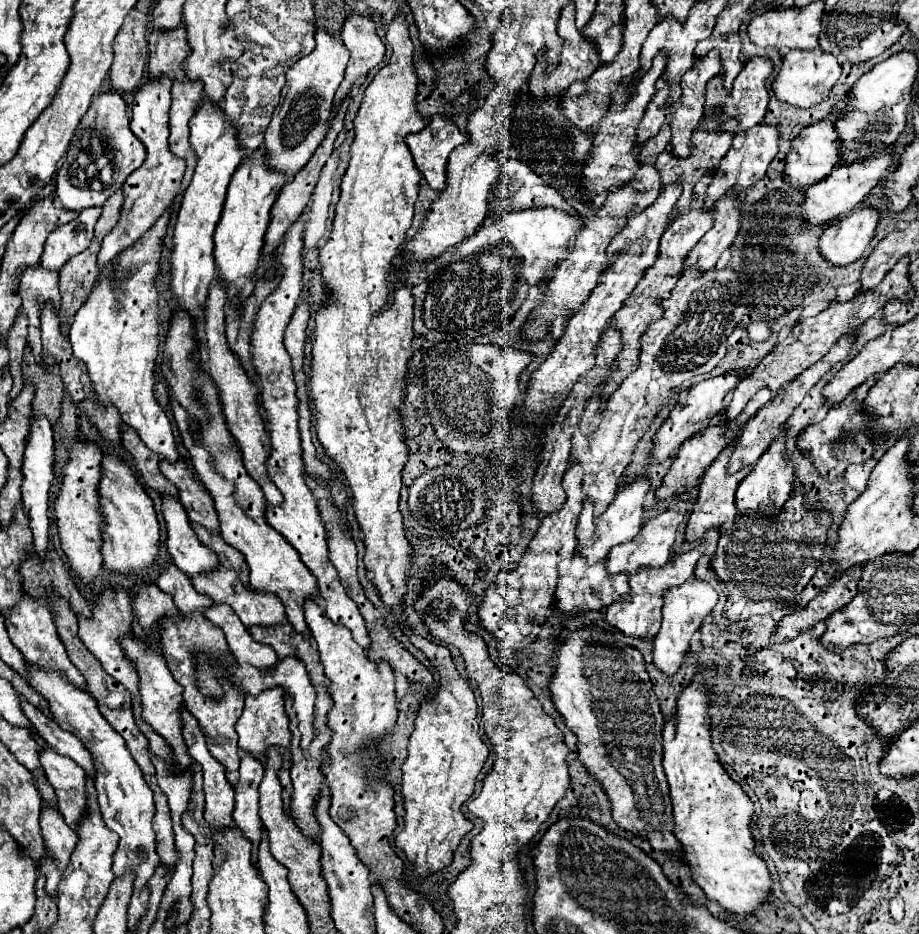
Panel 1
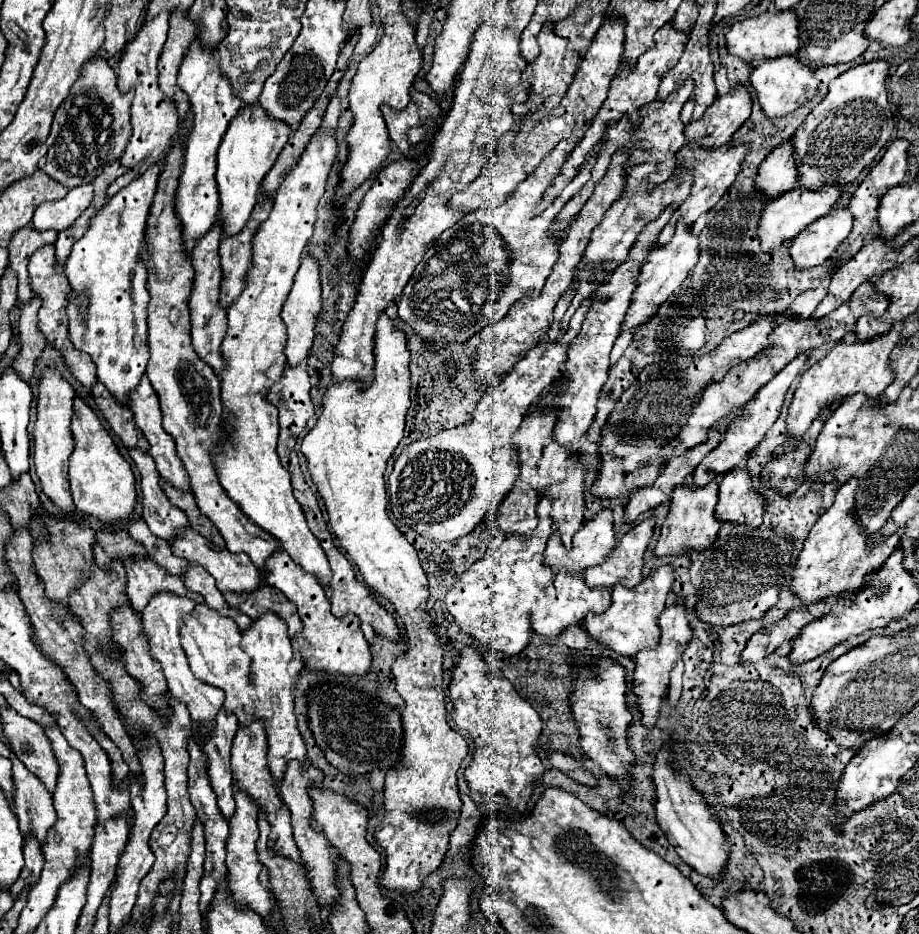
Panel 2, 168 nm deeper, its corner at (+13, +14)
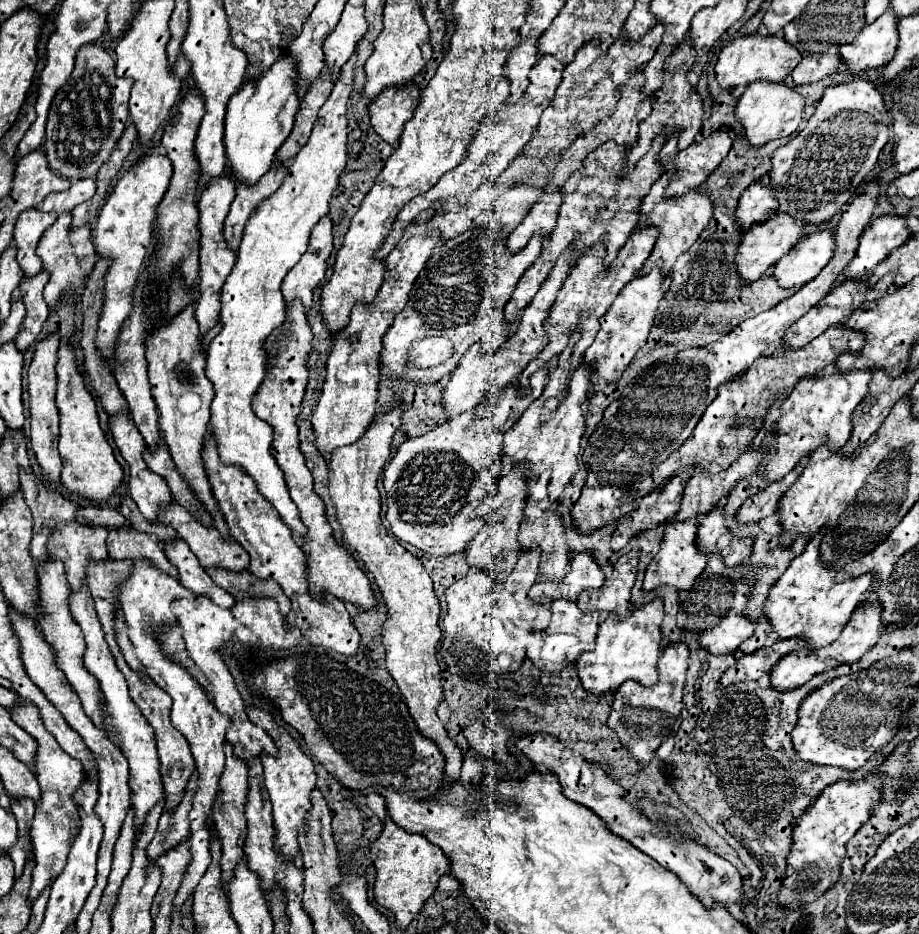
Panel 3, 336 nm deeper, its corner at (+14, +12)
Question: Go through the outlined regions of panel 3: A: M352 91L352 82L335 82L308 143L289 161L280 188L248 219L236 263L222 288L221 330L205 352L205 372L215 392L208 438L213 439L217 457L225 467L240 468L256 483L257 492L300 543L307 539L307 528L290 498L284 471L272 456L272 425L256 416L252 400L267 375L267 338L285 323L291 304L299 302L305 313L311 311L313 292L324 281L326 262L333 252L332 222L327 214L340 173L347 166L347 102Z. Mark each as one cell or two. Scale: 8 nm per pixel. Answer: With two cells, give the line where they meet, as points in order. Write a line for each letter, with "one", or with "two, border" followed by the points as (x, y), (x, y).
A: two, border (326, 215), (311, 230), (306, 249), (283, 277), (280, 290), (283, 302), (287, 306)

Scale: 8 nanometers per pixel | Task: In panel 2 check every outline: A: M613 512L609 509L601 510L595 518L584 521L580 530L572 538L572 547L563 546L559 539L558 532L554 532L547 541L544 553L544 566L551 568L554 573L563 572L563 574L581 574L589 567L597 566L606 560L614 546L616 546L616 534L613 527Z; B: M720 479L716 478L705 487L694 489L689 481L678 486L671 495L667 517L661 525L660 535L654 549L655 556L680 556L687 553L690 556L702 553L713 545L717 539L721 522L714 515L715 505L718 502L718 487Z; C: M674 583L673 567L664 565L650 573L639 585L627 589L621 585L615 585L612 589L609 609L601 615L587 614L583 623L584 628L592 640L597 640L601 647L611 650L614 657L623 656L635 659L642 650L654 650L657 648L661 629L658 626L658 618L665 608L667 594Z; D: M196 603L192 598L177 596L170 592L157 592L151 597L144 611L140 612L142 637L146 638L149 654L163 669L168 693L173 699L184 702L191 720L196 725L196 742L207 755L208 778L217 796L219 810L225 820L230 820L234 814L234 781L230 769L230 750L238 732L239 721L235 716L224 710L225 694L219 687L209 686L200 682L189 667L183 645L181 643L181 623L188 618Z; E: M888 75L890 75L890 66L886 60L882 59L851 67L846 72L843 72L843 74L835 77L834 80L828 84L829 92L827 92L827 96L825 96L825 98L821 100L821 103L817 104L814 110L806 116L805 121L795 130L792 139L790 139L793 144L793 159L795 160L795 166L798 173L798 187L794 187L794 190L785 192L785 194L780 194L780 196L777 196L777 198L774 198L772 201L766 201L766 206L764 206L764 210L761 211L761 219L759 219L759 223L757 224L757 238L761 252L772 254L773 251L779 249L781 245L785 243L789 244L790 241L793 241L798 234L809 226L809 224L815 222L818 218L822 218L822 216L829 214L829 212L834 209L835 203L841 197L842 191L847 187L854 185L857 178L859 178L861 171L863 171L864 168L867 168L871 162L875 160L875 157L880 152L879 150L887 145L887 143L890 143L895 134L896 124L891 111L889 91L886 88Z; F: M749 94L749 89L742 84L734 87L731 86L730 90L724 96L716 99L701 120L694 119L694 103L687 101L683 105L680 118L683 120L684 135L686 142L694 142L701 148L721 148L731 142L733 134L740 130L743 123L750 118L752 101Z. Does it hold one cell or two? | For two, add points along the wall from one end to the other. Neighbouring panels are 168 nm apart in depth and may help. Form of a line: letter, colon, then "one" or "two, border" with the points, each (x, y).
A: one
B: one
C: one
D: two, border (223, 709), (215, 716), (212, 732), (207, 738), (198, 743)
E: two, border (798, 187), (816, 190), (824, 185), (838, 184), (843, 189)
F: one

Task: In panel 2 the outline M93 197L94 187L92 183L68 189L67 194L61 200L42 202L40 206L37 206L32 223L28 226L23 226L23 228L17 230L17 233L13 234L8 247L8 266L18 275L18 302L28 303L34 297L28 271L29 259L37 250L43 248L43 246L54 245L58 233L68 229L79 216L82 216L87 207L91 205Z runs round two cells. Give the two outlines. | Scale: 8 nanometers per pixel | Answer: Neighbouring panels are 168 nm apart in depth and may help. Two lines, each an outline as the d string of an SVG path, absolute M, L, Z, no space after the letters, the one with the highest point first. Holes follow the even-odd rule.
M92 183L68 189L67 194L61 200L42 202L40 206L37 206L31 224L34 229L42 232L53 230L61 233L72 226L79 216L82 216L91 205L93 197Z
M32 224L23 226L13 234L9 243L10 269L18 275L18 302L28 303L34 297L28 271L29 259L43 246L54 245L58 232L34 229Z

